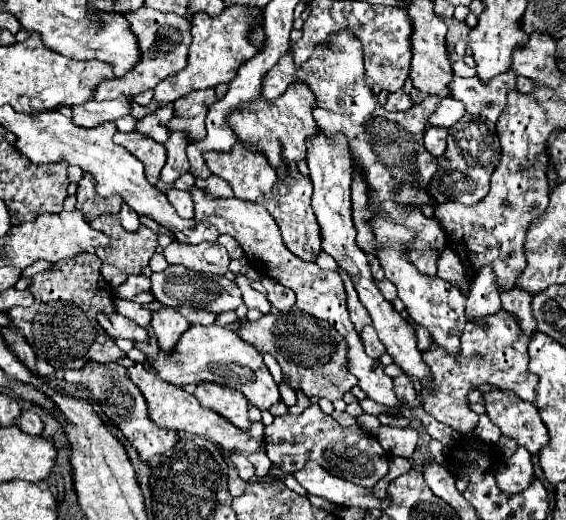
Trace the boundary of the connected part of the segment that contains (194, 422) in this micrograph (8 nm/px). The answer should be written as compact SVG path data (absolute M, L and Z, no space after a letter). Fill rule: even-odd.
M143 364L131 366L129 368L129 378L135 382L135 386L145 396L145 400L149 404L149 416L159 426L173 428L177 432L187 432L187 434L195 434L195 436L207 438L213 444L217 444L219 448L229 450L229 452L245 452L245 454L251 454L251 452L261 450L261 440L263 440L263 424L261 422L253 422L251 428L245 430L245 432L239 430L239 428L233 428L233 424L229 424L223 416L219 416L213 410L203 408L193 394L185 392L183 388L177 388L173 384L163 382L155 372L145 370Z

